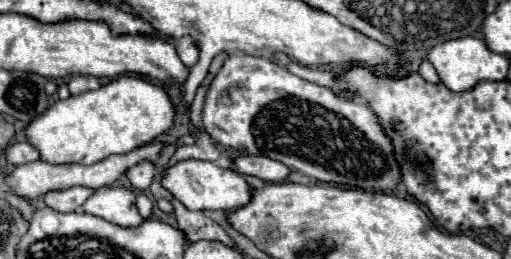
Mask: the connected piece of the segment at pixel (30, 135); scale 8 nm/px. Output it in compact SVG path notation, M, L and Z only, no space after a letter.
M120 76L94 92L84 92L78 96L70 96L68 100L58 100L44 114L40 114L40 118L34 118L26 126L24 134L26 140L40 152L40 160L48 164L88 166L108 158L110 154L128 154L130 150L152 142L156 136L166 132L172 126L172 122L174 122L174 106L160 86L154 86L152 82L140 76Z

